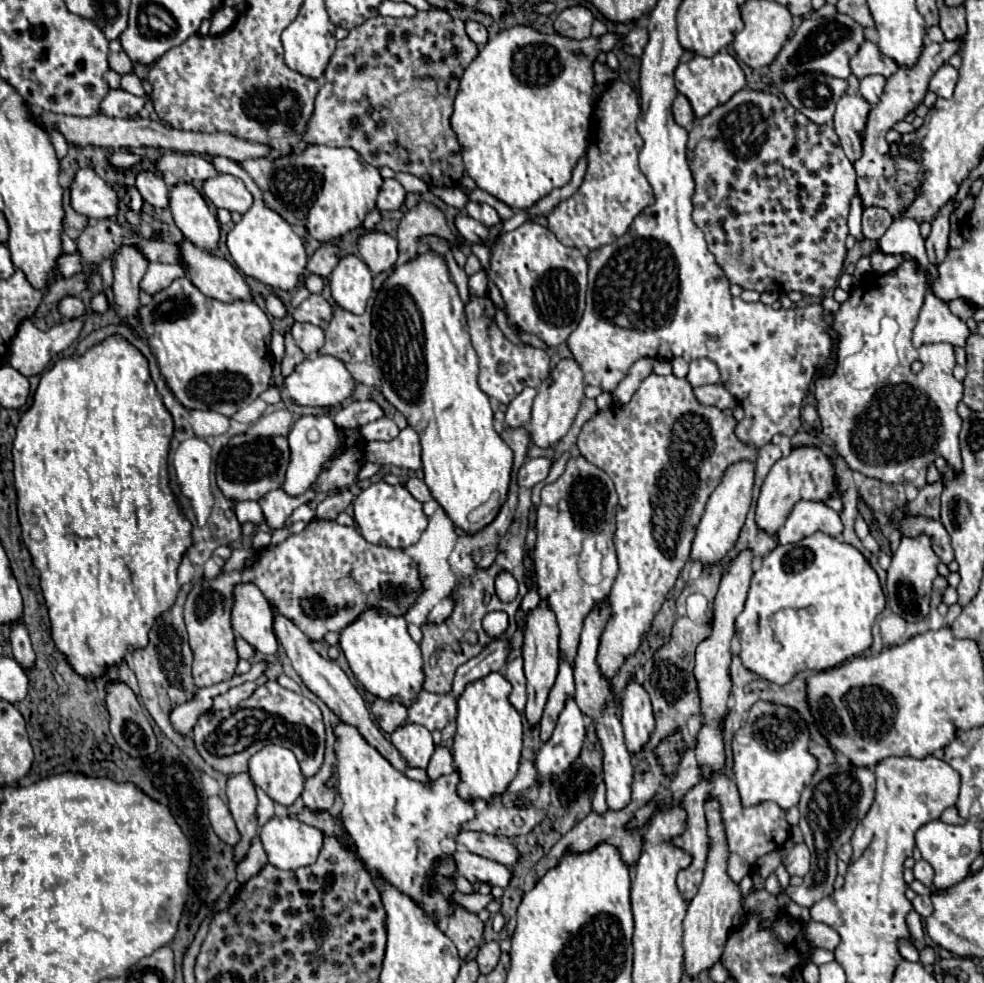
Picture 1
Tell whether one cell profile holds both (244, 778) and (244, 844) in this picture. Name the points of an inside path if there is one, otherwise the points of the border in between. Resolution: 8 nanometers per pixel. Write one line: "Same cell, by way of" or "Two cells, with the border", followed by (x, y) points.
Same cell, by way of (243, 831)

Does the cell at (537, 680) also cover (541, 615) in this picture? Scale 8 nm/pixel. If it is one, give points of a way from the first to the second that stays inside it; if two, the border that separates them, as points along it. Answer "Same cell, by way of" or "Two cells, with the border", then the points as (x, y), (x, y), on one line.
Same cell, by way of (538, 667)

